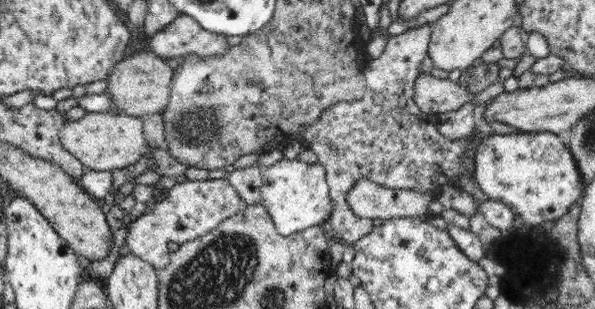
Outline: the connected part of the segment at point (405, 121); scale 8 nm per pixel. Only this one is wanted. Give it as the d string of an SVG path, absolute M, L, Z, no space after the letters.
M426 22L416 29L409 29L399 35L392 36L386 40L385 50L376 59L370 59L364 68L366 80L366 91L364 95L352 103L337 103L329 107L322 115L319 122L314 122L311 127L299 130L299 138L306 144L307 148L313 150L318 156L318 162L323 165L326 181L330 188L330 200L332 200L332 215L327 219L326 227L332 237L346 241L347 244L357 242L373 230L372 220L361 218L347 205L347 192L353 186L353 182L361 176L386 186L387 188L412 188L427 194L437 192L451 182L457 182L463 163L461 154L467 150L467 139L449 140L437 131L438 116L425 114L413 101L413 84L419 71L419 63L427 56L427 48L432 33L433 22Z

